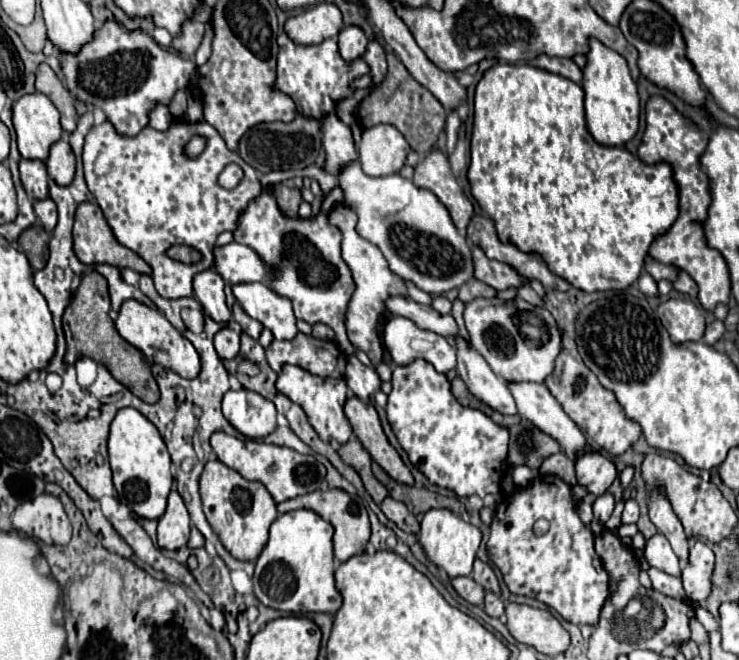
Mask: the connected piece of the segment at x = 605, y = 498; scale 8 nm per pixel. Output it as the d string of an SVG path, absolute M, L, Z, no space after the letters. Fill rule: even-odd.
M605 492L601 496L597 496L595 504L593 504L593 512L595 512L595 518L601 520L601 522L607 522L607 518L611 516L615 508L615 496L611 492Z

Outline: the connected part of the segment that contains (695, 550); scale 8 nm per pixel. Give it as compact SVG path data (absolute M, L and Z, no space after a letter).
M695 540L691 544L689 564L683 568L683 574L681 574L685 594L693 602L705 602L707 600L713 564L715 564L715 556L713 556L711 548L705 542Z

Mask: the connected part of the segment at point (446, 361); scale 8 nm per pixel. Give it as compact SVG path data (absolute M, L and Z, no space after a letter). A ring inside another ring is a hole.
M393 316L383 330L385 348L391 352L395 364L409 364L415 358L425 358L437 372L447 374L455 368L455 350L439 334L419 330L411 320Z

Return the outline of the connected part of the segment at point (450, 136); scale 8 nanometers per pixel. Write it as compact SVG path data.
M451 110L451 112L447 114L447 150L449 150L449 152L455 148L459 126L461 126L461 118L459 118L457 110Z

